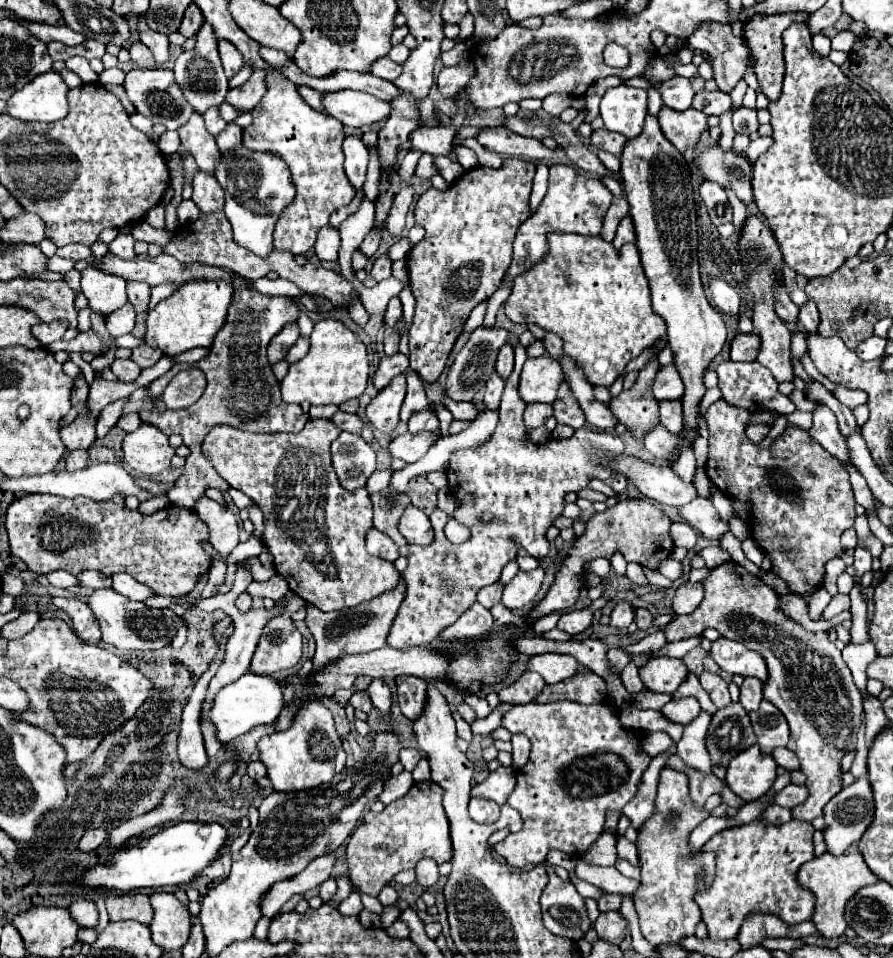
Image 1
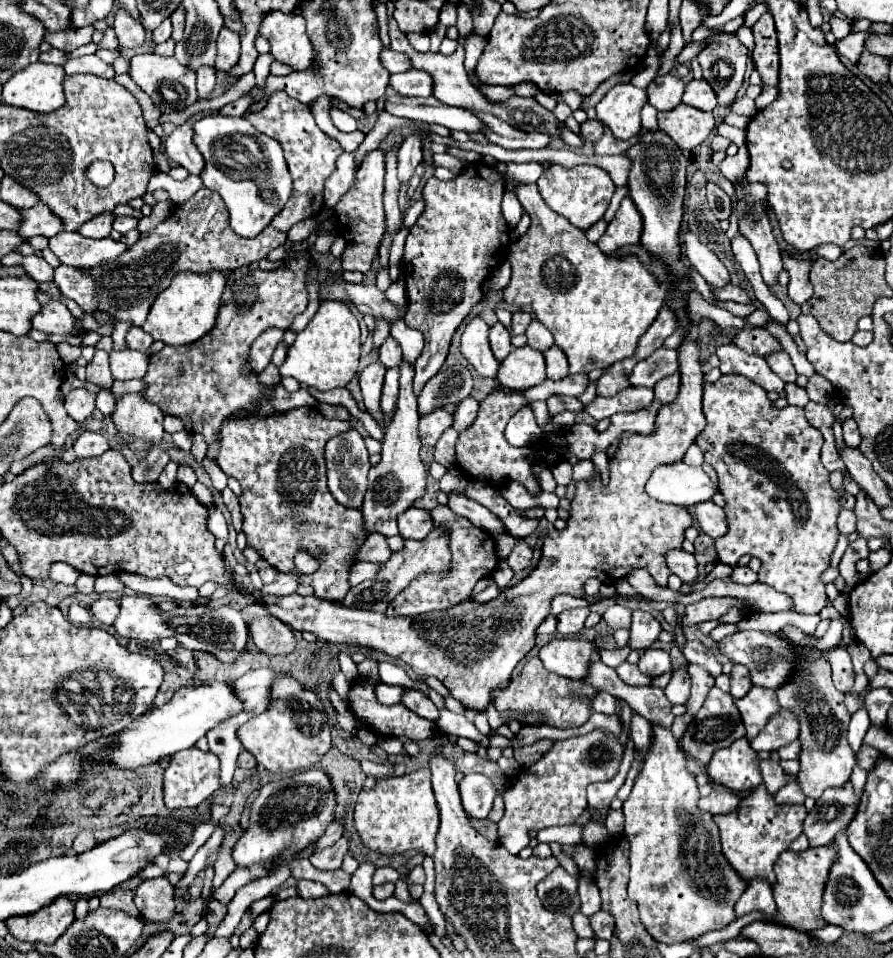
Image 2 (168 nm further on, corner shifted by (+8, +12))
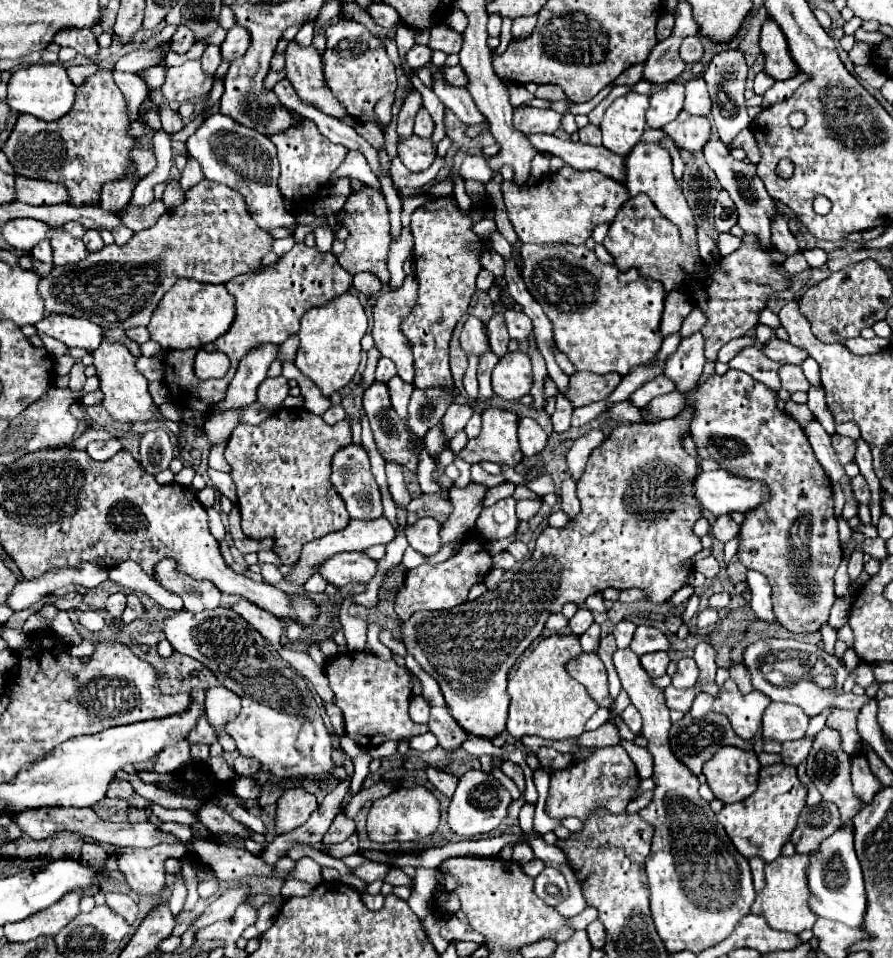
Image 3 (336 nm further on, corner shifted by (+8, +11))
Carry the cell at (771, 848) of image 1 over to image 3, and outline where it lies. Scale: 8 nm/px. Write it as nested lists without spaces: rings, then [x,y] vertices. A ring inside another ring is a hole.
[[[785,763],[769,765],[769,767],[761,767],[757,791],[745,801],[725,805],[717,813],[717,819],[725,827],[735,849],[745,859],[761,857],[765,863],[771,863],[781,855],[781,847],[789,841],[791,831],[795,829],[795,823],[799,819],[799,813],[805,807],[805,797],[807,797],[807,789],[799,783],[795,767]]]

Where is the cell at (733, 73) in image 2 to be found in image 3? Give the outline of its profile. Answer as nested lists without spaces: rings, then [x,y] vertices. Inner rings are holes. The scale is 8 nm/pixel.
[[[725,47],[723,51],[715,53],[713,59],[709,61],[707,69],[703,71],[703,79],[709,87],[709,95],[711,95],[711,103],[713,103],[711,119],[717,127],[721,141],[727,145],[741,129],[745,129],[751,123],[751,119],[747,115],[745,99],[743,99],[745,81],[747,81],[747,57],[745,57],[745,53],[741,49],[733,49],[733,47]]]

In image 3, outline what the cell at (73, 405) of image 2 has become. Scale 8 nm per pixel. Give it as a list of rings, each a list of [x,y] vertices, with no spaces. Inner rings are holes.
[[[77,361],[75,365],[73,365],[73,369],[71,369],[71,373],[69,373],[69,389],[71,391],[75,391],[75,393],[79,393],[81,389],[83,389],[83,385],[85,385],[85,375],[83,375],[83,365],[81,365],[81,361]]]

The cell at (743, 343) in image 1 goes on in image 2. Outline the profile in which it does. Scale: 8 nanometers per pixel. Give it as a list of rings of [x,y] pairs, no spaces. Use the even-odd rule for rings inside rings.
[[[747,326],[745,330],[739,330],[733,344],[757,356],[769,356],[775,350],[783,350],[783,346],[775,336],[771,336],[765,328],[755,328],[755,326]]]

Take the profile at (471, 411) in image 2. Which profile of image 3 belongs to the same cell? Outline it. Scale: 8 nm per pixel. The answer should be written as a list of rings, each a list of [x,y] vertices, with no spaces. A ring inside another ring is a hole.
[[[473,413],[473,417],[469,419],[469,423],[465,425],[465,433],[467,437],[477,437],[481,433],[481,415],[479,413]]]

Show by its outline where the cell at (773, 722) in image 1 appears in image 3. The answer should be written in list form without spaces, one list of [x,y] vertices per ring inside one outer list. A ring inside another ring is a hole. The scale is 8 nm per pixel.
[[[727,679],[717,697],[699,693],[695,697],[695,703],[691,705],[689,715],[703,717],[709,711],[723,711],[729,717],[735,733],[743,739],[751,739],[757,735],[763,711],[769,707],[769,703],[771,699],[767,699],[767,695],[759,691],[751,691],[747,695],[739,693],[737,685],[731,679]]]

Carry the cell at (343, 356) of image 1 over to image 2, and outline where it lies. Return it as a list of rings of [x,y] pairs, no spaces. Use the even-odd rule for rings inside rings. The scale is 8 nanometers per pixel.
[[[323,300],[311,322],[297,334],[293,348],[289,348],[287,360],[279,370],[281,376],[293,376],[301,384],[315,386],[323,392],[343,388],[357,374],[359,352],[361,340],[357,316],[349,310],[347,304],[339,300]]]

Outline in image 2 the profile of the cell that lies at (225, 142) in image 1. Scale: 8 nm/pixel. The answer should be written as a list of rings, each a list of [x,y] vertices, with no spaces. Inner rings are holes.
[[[241,96],[239,100],[223,106],[219,112],[221,112],[221,114],[227,114],[227,116],[243,116],[243,114],[249,112],[251,104],[253,104],[253,98],[251,98],[251,96]]]

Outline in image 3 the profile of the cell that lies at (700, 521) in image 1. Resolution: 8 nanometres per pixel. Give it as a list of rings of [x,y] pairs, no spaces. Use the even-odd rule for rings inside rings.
[[[719,515],[711,521],[711,533],[721,543],[727,543],[729,539],[733,539],[737,531],[739,531],[739,525],[729,515]]]

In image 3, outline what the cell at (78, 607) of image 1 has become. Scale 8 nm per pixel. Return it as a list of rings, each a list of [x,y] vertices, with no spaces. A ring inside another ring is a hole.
[[[113,593],[109,595],[107,599],[107,605],[105,605],[105,611],[113,617],[113,619],[119,619],[123,609],[125,609],[125,601],[127,601],[127,595],[125,593]]]

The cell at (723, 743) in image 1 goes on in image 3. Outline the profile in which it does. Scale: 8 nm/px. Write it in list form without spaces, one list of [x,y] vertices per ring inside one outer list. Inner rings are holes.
[[[707,713],[705,717],[701,719],[693,719],[689,715],[685,715],[679,723],[673,723],[671,727],[671,749],[673,753],[677,755],[679,761],[683,761],[695,775],[701,773],[701,767],[705,761],[709,761],[717,749],[725,747],[725,745],[735,745],[739,749],[753,749],[755,745],[755,739],[739,739],[739,735],[735,735],[735,731],[731,729],[731,723],[727,719],[727,715],[723,713]]]

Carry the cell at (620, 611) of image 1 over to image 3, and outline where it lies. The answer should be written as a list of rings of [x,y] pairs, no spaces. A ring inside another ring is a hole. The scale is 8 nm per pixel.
[[[619,621],[615,625],[615,629],[613,629],[613,635],[617,639],[617,647],[619,649],[629,647],[629,643],[633,639],[633,633],[635,633],[635,623],[631,623],[631,621]]]

